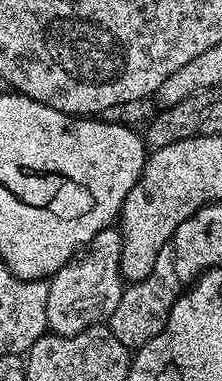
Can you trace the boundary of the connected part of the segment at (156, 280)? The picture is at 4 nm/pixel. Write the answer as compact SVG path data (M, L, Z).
M174 244L161 247L156 263L149 275L140 281L132 281L126 286L121 295L121 303L117 303L117 311L113 311L109 328L111 334L132 351L139 346L149 343L164 327L167 326L169 315L173 311L173 303L181 292L181 282L177 275L177 259Z

